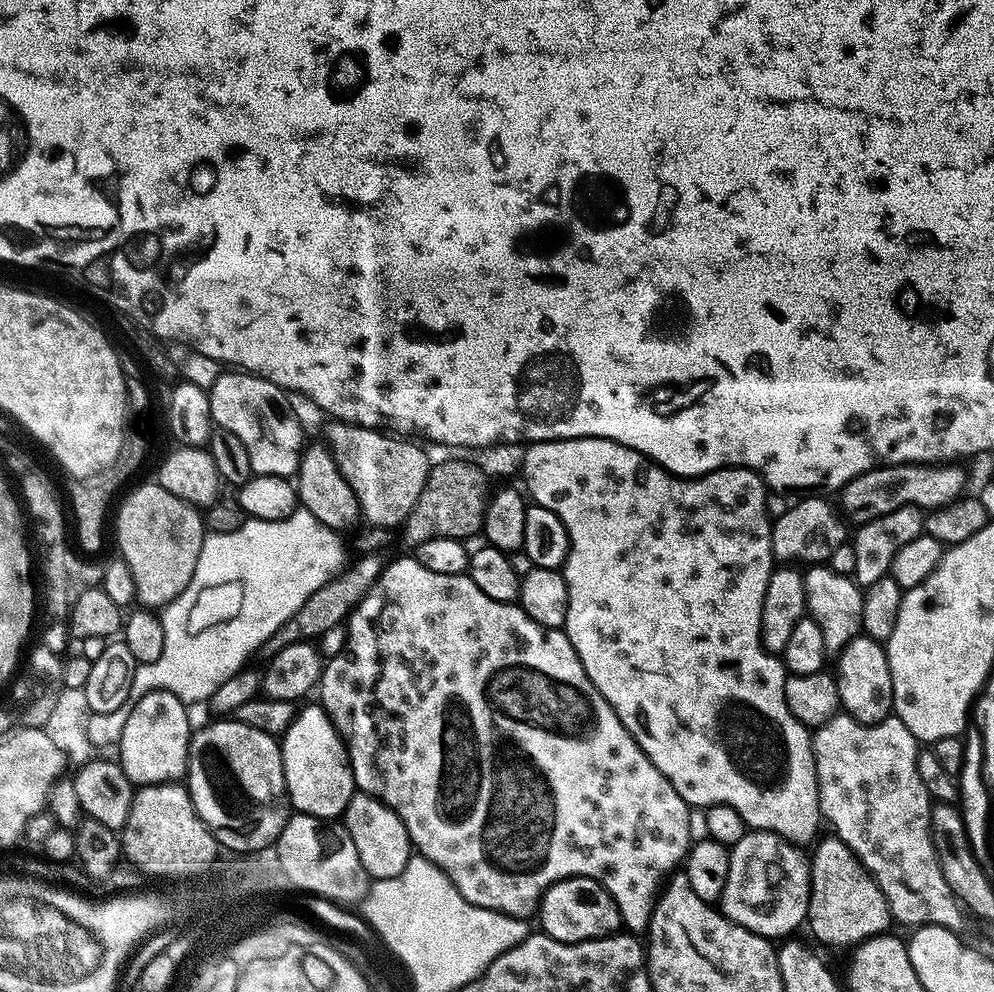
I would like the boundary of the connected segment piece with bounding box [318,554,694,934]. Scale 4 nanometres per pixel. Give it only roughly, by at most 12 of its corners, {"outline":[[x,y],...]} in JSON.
{"outline":[[387,561],[318,703],[474,906],[647,933],[690,805],[563,630]]}

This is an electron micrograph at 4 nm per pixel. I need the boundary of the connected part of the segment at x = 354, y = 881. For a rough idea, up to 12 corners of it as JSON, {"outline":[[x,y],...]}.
{"outline":[[289,815],[274,851],[293,889],[368,892],[343,823]]}

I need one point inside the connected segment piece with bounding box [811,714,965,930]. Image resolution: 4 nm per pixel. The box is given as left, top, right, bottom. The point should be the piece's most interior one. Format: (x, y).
(867, 774)

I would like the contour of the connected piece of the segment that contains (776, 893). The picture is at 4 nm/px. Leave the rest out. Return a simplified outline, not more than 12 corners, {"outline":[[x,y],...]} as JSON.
{"outline":[[773,832],[730,848],[718,901],[759,936],[808,919],[810,860]]}

